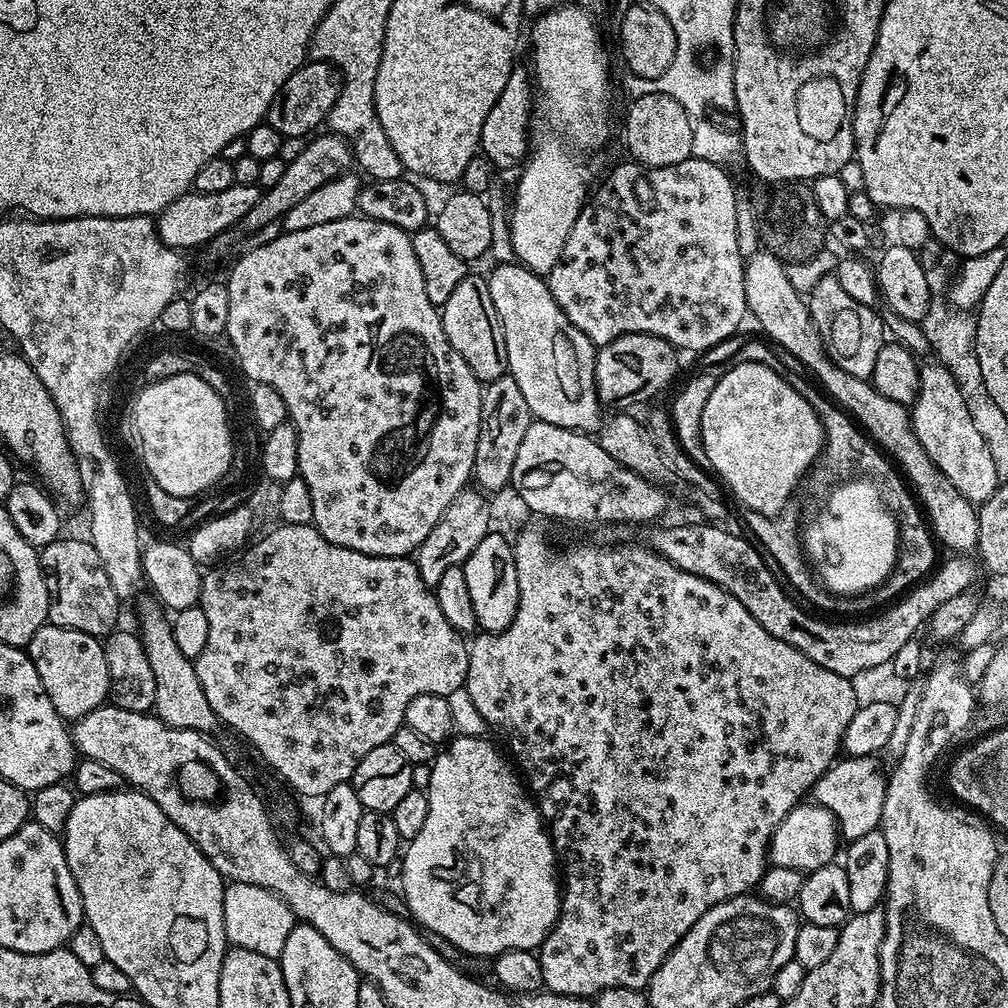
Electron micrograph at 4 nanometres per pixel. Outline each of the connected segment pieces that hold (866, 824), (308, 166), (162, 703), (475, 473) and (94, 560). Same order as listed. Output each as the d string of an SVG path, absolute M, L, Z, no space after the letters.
M846 756L828 768L822 778L812 787L811 799L830 809L839 823L841 837L848 842L875 831L882 822L887 779L876 770L872 756Z
M313 135L309 139L313 140L293 160L287 161L286 171L282 173L282 179L274 187L261 191L258 202L250 206L250 210L244 215L242 228L245 228L245 233L251 234L262 226L277 223L284 213L289 212L293 206L298 206L298 202L303 202L312 191L318 190L326 182L337 180L353 167L352 145L348 141L343 140L341 136L320 135Z
M155 598L147 599L139 601L138 635L144 643L146 658L150 658L150 667L154 669L154 715L171 728L194 730L211 738L216 747L223 750L225 758L235 761L237 737L221 724L214 710L210 710L210 702L206 702L206 693L202 691L202 682L198 682L196 665L186 658L186 654L182 654L182 650L178 650L178 645L174 642L171 619L166 615L160 601Z
M505 374L483 385L478 446L474 450L472 467L472 480L477 489L493 494L492 492L500 492L511 485L514 462L518 458L522 438L526 438L526 430L530 430L533 419L530 406L526 406L522 389L512 376Z
M67 536L39 549L40 568L44 571L48 591L47 623L66 630L82 630L82 634L97 638L106 637L117 631L122 601L114 594L110 578L102 567L102 558L98 558L91 539L75 540Z

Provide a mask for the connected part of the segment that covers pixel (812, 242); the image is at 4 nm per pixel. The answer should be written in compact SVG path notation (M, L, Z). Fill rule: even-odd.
M768 182L752 196L750 214L756 219L756 235L759 243L767 251L773 252L785 265L804 264L814 258L826 244L826 221L818 202L814 202L811 183L808 182Z

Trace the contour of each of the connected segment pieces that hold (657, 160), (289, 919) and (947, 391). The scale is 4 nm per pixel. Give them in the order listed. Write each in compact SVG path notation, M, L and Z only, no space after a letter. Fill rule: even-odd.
M659 90L644 92L630 100L624 122L624 140L629 156L645 168L677 165L693 157L693 117L672 95Z
M229 883L224 890L224 933L228 935L229 945L254 950L254 954L266 954L273 958L279 958L282 954L282 946L286 946L286 938L290 938L290 930L294 927L292 911L270 890L253 884Z
M942 363L919 365L920 388L910 405L912 429L922 444L922 450L930 456L934 466L973 504L979 506L994 494L996 485L1001 483L994 470L994 461L990 456L990 446L978 434L966 404L962 400L962 390L954 374Z

